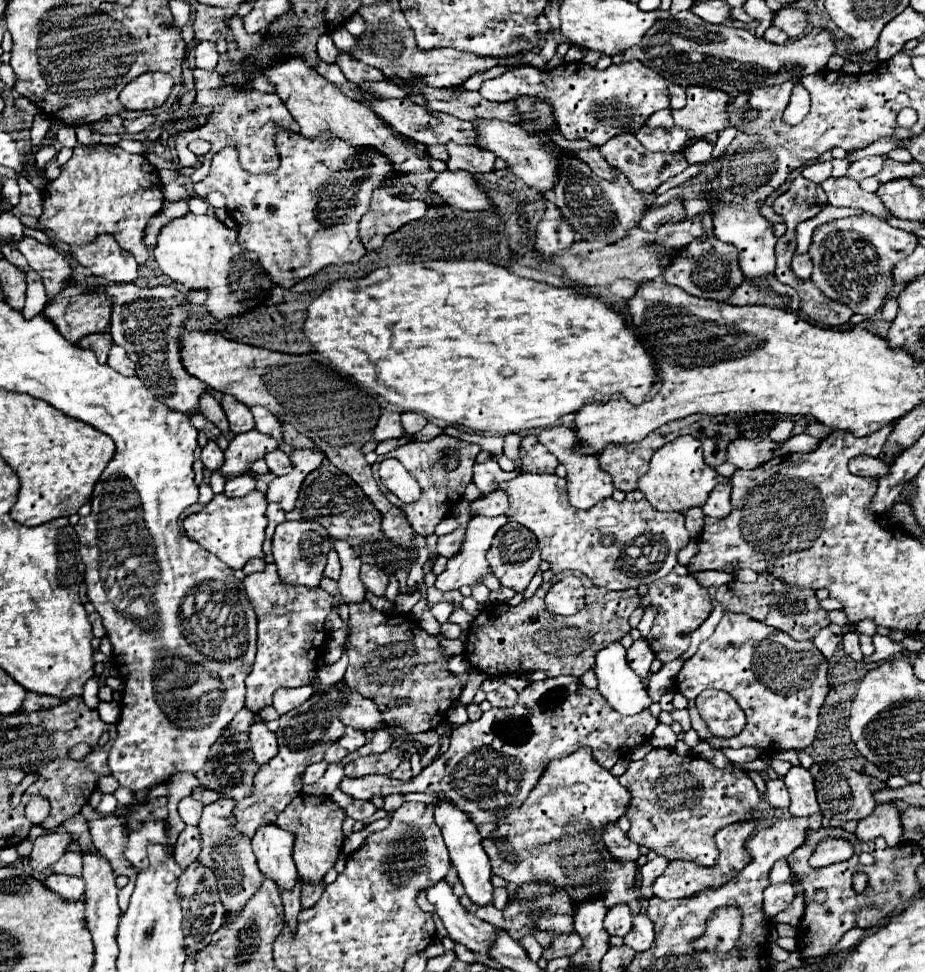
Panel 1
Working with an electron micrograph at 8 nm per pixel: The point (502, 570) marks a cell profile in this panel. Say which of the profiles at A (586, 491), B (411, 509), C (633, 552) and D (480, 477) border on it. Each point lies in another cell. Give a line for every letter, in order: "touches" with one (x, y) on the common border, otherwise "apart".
A: apart
B: apart
C: touches (533, 533)
D: apart

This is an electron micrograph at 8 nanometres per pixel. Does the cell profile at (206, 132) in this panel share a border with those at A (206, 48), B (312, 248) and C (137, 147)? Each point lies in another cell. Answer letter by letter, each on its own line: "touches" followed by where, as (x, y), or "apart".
A: touches (203, 69)
B: touches (240, 163)
C: apart

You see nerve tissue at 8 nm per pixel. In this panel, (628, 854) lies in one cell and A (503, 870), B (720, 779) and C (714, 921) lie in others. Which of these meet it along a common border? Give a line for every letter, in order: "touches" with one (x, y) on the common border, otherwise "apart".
A: touches (605, 847)
B: touches (631, 840)
C: apart

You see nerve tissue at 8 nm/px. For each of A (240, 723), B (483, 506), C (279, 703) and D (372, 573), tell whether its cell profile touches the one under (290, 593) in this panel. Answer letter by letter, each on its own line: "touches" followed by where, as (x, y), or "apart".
A: touches (249, 710)
B: apart
C: touches (289, 687)
D: apart

